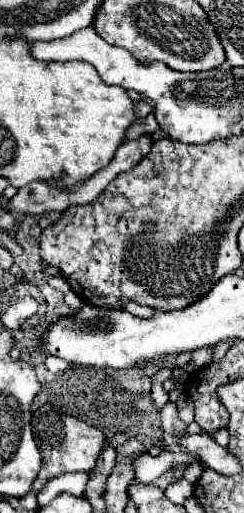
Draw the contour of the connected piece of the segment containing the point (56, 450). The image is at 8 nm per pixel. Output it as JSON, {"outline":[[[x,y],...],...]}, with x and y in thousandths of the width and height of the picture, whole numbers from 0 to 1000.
{"outline":[[[209,788],[168,791],[160,799],[135,803],[127,815],[127,830],[135,830],[135,850],[143,862],[160,869],[168,881],[168,920],[135,943],[135,959],[152,963],[209,932],[266,924],[266,920],[373,920],[389,912],[389,901],[414,885],[414,877],[439,869],[439,854],[406,834],[381,834],[332,819],[316,819],[307,811],[283,811],[234,795],[217,795]]]}

